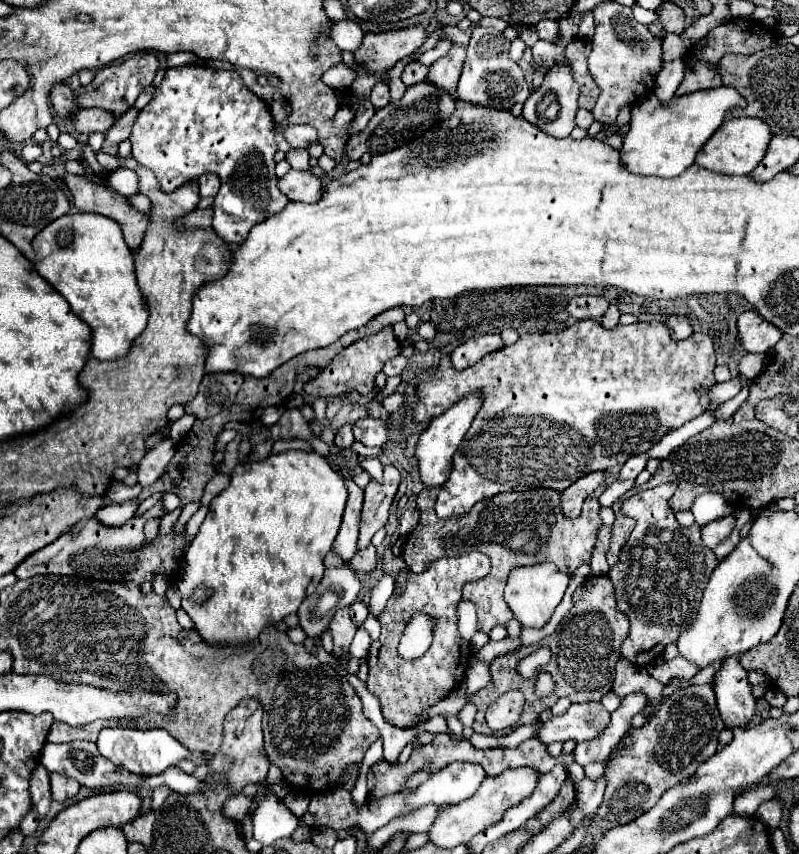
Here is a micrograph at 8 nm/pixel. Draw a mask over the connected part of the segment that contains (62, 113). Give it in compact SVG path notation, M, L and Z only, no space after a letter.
M59 83L59 87L51 89L51 105L53 105L53 109L57 111L59 117L69 117L73 107L75 107L73 91L67 85Z

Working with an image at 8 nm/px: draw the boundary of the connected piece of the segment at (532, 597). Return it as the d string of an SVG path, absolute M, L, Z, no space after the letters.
M537 563L529 567L515 567L509 571L505 583L505 601L513 611L513 617L521 623L521 627L535 627L541 629L549 617L553 615L555 607L561 603L569 585L569 575L561 573L555 563Z

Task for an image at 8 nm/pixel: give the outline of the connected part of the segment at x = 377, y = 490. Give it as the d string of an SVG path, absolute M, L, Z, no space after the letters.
M393 465L383 467L383 481L369 481L365 487L365 503L363 503L363 517L361 517L361 531L357 539L357 551L363 551L371 537L387 525L389 507L397 493L401 475Z

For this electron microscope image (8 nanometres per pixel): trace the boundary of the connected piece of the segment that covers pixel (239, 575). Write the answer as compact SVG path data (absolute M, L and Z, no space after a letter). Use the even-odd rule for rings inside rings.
M283 451L283 453L271 453L267 459L263 461L247 461L241 463L233 469L231 473L231 483L227 489L223 489L217 497L213 497L213 501L209 503L209 513L197 533L197 537L193 539L193 543L187 547L185 553L185 565L181 563L179 569L179 577L177 577L177 587L183 595L183 609L189 613L189 617L195 621L195 627L199 631L199 635L205 637L205 641L209 645L219 645L219 643L245 643L255 639L267 625L273 625L277 621L283 621L283 617L297 613L301 601L307 597L307 585L311 583L311 577L323 577L325 566L324 558L329 553L335 535L339 533L339 525L341 525L341 517L343 517L343 509L347 503L347 489L343 483L343 477L333 471L327 463L327 459L321 453L315 451ZM205 585L207 593L205 595L195 595L197 587Z

